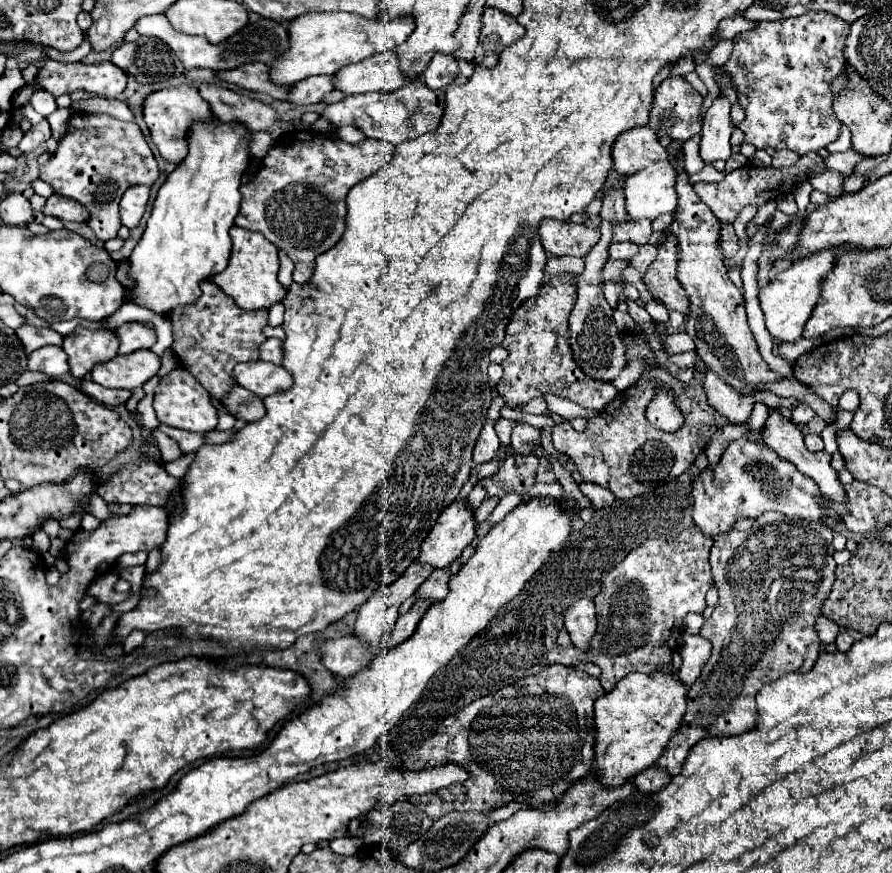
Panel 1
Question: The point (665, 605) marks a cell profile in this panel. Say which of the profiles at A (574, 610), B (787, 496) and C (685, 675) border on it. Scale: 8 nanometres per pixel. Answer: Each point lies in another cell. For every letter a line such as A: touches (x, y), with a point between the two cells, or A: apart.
A: touches (594, 632)
B: touches (702, 532)
C: touches (678, 640)

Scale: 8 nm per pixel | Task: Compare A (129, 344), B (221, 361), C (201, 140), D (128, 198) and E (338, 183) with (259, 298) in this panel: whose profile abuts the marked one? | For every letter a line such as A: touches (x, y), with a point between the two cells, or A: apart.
A: apart
B: touches (234, 300)
C: touches (230, 252)
D: apart
E: touches (261, 234)

